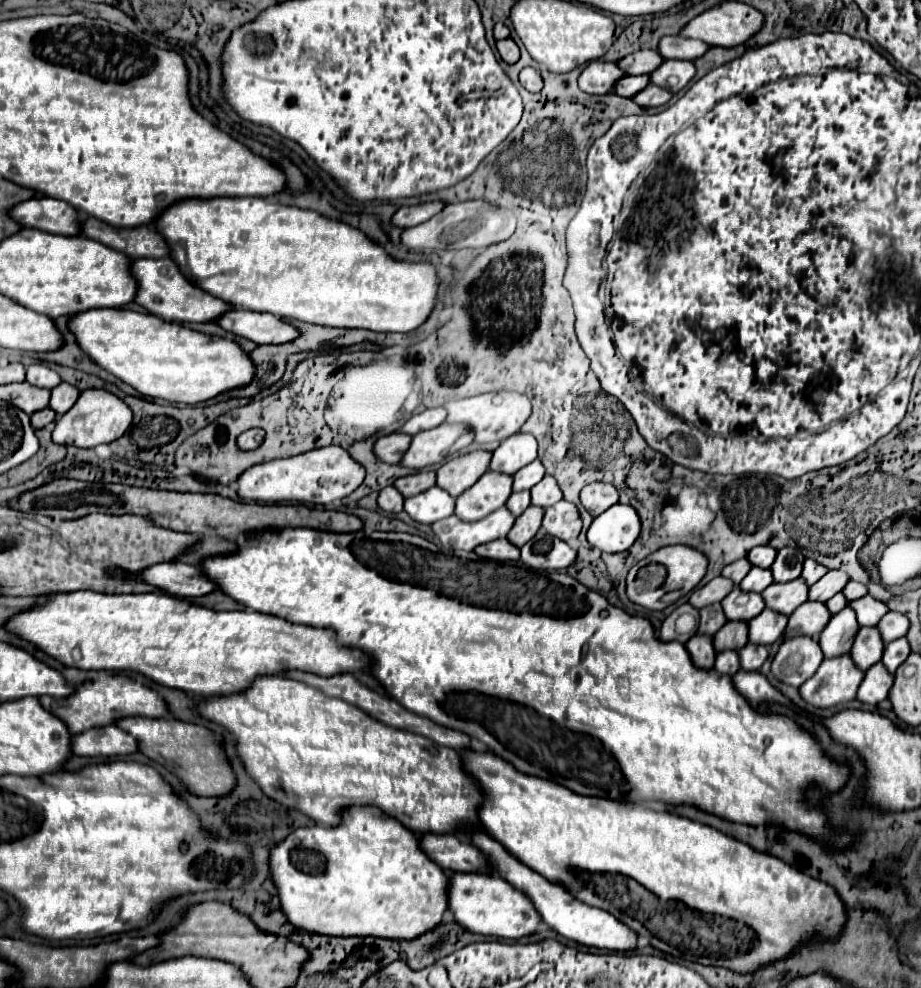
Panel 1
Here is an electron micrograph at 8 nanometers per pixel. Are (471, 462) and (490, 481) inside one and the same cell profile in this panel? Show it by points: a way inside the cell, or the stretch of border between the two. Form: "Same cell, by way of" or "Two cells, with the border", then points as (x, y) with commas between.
Two cells, with the border (456, 499), (461, 494), (463, 494), (463, 492), (465, 492), (467, 488), (470, 488), (483, 474), (485, 474), (485, 472), (488, 472), (490, 469)

